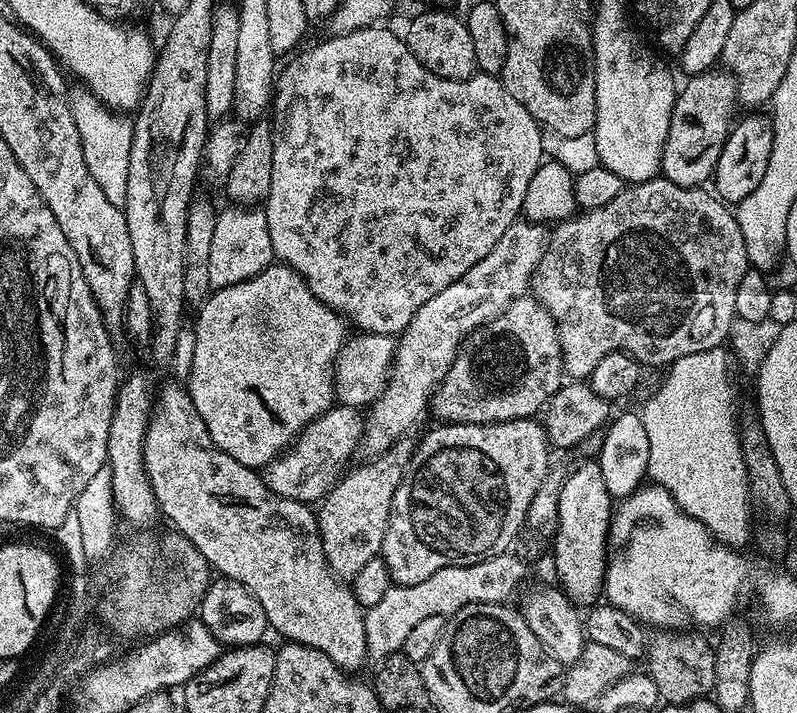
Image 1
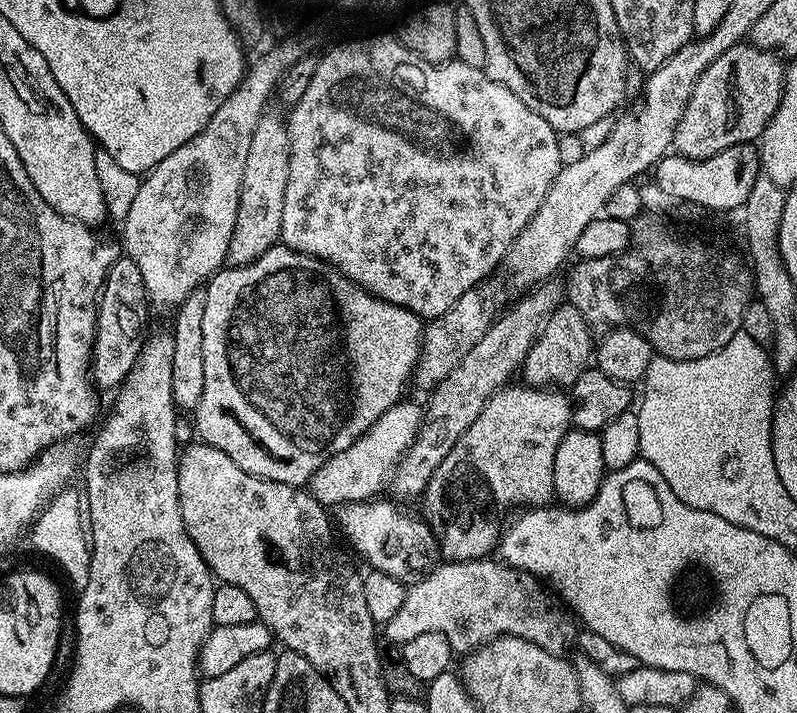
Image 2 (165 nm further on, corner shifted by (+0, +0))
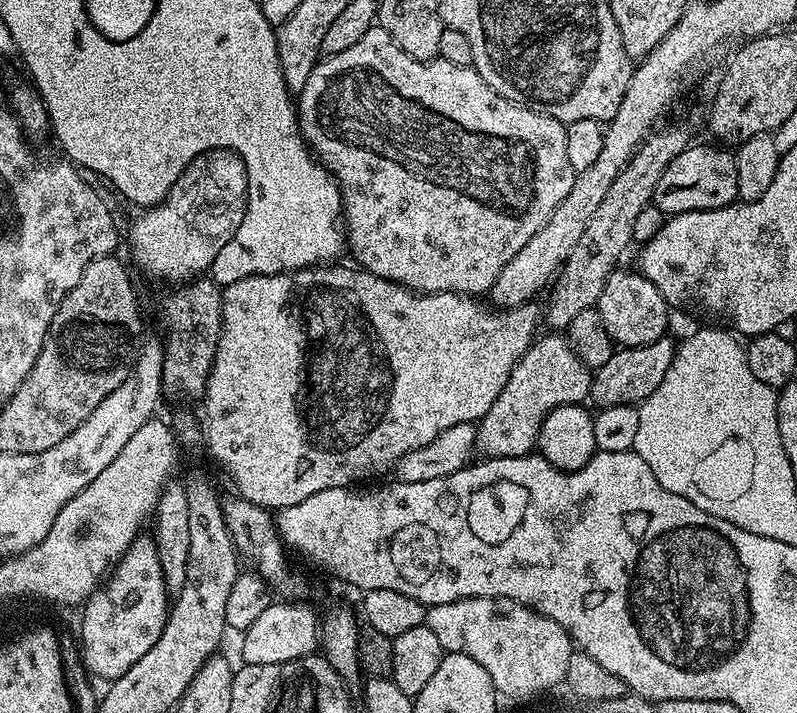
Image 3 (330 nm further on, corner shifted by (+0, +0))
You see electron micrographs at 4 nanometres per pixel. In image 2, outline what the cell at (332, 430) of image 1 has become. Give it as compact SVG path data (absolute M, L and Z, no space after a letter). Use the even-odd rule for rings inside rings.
M395 404L370 426L350 447L334 454L311 478L310 491L319 504L339 506L355 500L370 500L381 495L391 481L392 474L400 465L409 446L420 435L422 408L416 404Z

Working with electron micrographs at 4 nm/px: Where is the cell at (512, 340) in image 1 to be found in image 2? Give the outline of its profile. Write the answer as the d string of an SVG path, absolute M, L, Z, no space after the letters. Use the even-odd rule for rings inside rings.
M567 302L550 314L540 337L526 354L522 365L522 380L533 388L571 389L573 382L589 367L594 356L594 336L586 317L576 307ZM524 376L524 377L523 377Z

